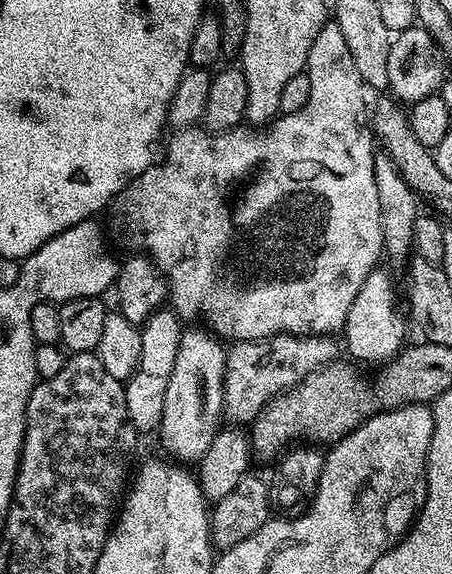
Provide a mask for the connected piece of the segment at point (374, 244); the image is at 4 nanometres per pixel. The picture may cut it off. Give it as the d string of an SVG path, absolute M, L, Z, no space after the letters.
M328 22L320 30L320 34L316 34L316 42L312 42L312 50L308 50L304 71L312 82L312 94L304 110L283 115L265 130L239 126L228 128L225 132L212 132L205 127L195 126L175 131L170 145L166 148L166 157L163 160L161 157L151 164L148 170L139 174L138 178L133 180L120 195L114 197L108 208L109 235L119 236L128 247L134 248L130 250L145 254L154 261L156 267L166 277L169 307L186 322L196 319L197 316L203 316L207 320L205 323L209 331L227 341L230 339L230 342L259 340L269 336L279 336L281 332L293 336L334 336L341 333L348 312L356 301L364 280L379 267L378 259L383 259L384 256L382 211L380 197L376 195L374 173L376 137L372 131L371 117L368 115L368 100L366 104L368 89L360 78L360 70L356 70L352 50L348 50L348 42L344 42L344 33L340 31L338 23Z

